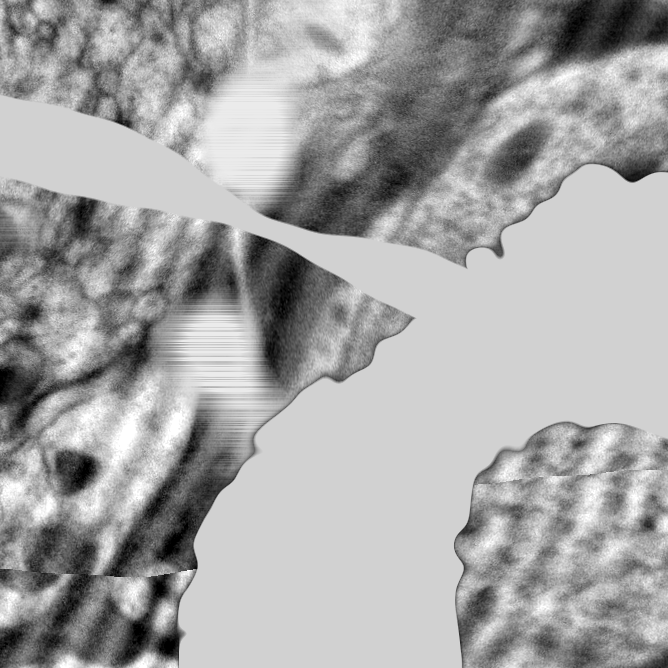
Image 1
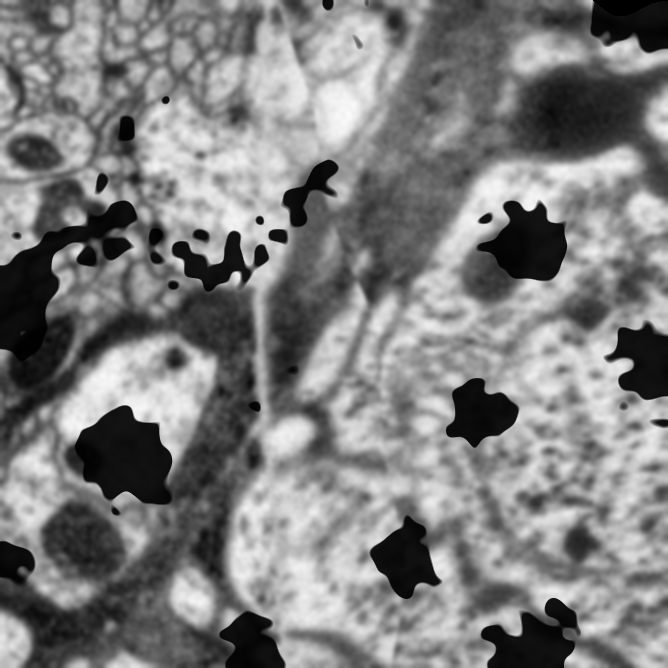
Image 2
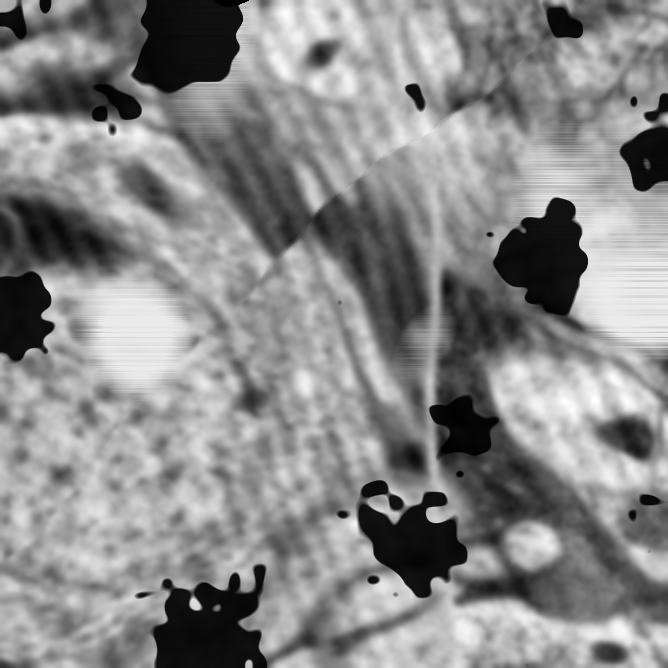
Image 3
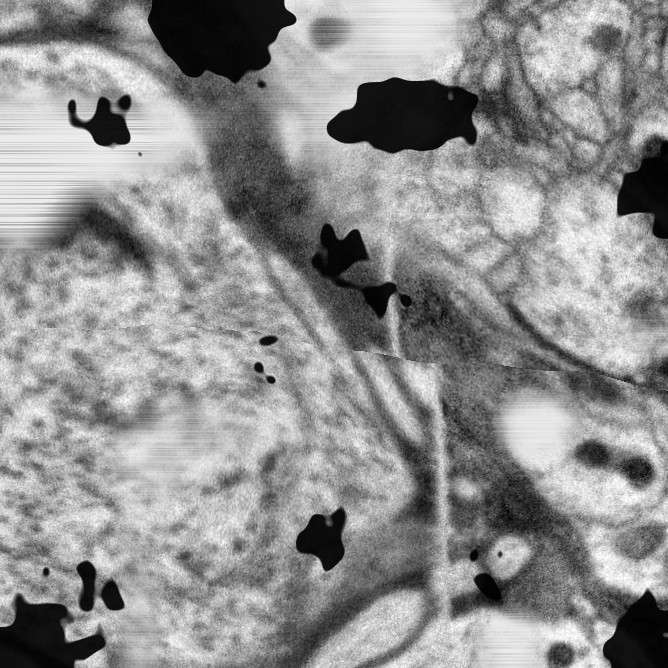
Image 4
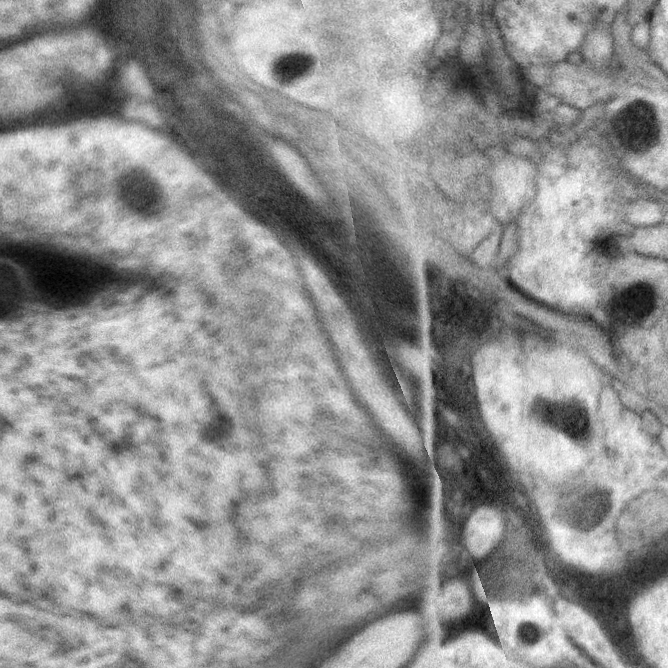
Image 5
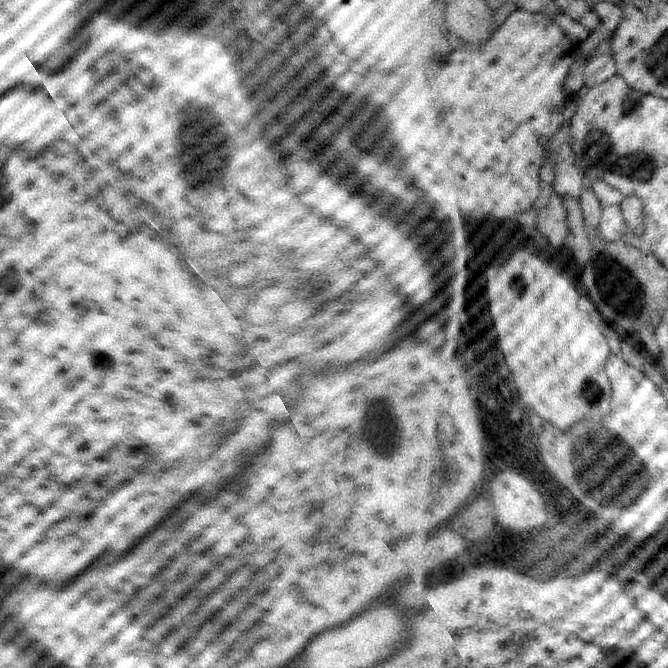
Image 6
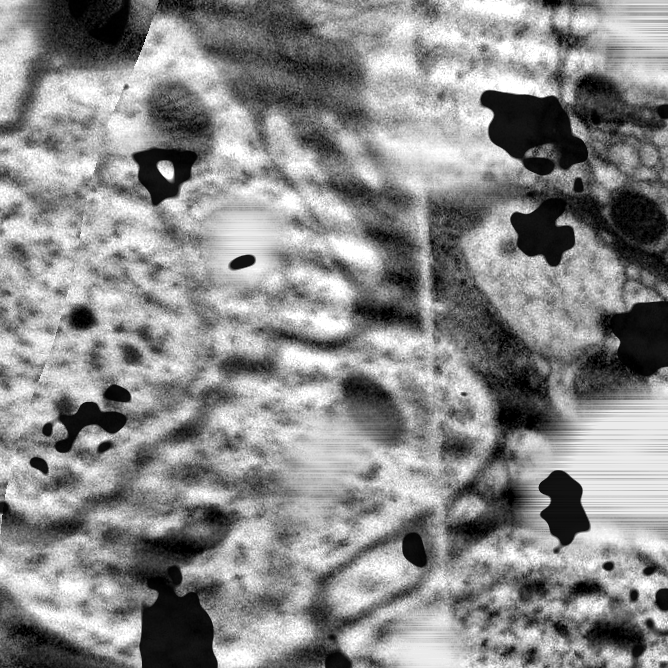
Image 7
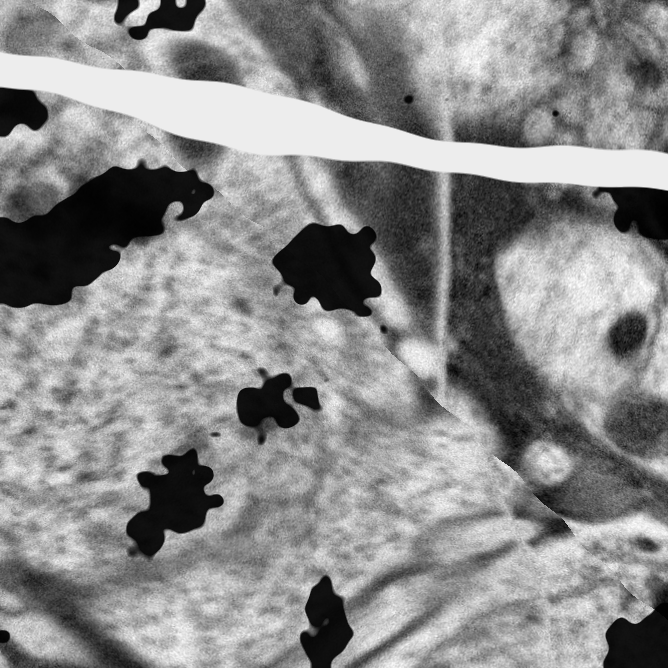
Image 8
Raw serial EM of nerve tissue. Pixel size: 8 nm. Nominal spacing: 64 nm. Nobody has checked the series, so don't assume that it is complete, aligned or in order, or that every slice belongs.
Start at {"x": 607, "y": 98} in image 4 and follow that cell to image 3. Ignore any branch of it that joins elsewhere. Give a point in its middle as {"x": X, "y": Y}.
{"x": 641, "y": 77}

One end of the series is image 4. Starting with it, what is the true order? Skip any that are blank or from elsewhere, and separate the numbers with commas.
4, 5, 3, 1, 8, 2, 6, 7

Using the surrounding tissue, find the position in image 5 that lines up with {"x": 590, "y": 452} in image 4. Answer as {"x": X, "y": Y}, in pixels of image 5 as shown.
{"x": 538, "y": 410}

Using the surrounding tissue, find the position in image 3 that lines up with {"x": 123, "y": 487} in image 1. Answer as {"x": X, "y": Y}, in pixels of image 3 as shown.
{"x": 581, "y": 450}

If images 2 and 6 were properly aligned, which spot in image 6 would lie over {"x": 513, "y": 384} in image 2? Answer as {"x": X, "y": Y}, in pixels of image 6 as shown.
{"x": 206, "y": 302}

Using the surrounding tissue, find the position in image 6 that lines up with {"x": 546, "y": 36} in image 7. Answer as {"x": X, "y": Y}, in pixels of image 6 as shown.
{"x": 560, "y": 85}

